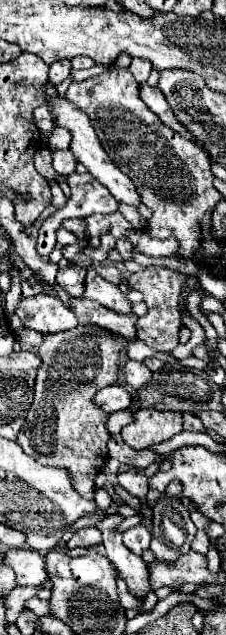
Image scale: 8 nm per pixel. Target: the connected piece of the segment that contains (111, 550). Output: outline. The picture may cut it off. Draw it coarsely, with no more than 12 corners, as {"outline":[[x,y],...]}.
{"outline":[[103,530],[107,558],[131,594],[143,598],[147,564],[123,544],[123,532]]}

